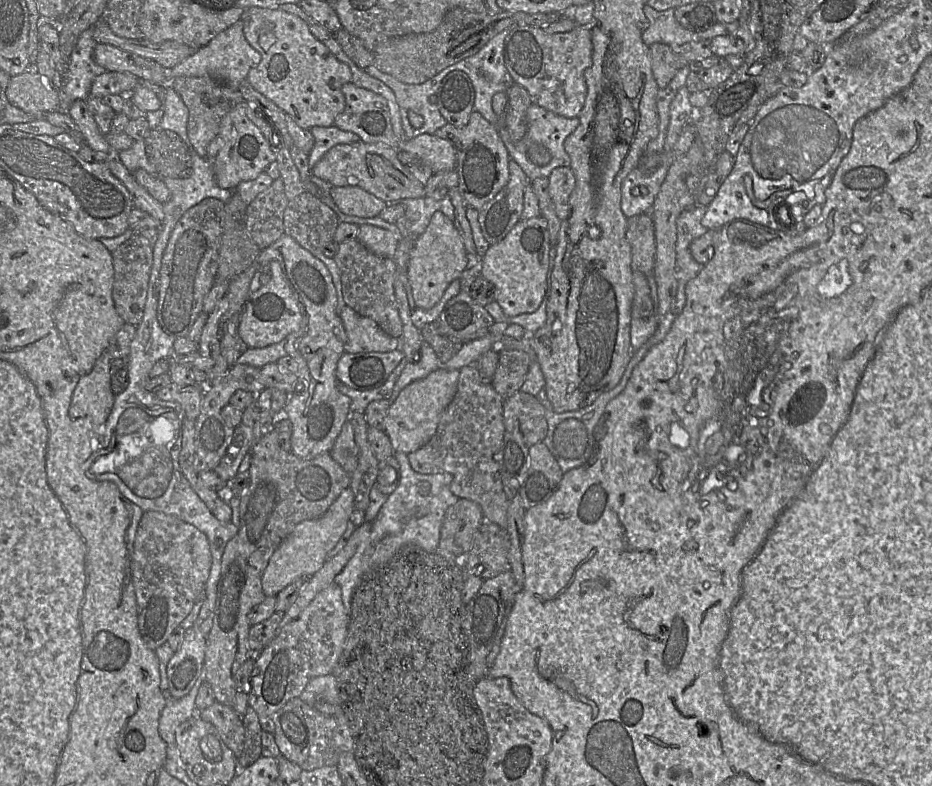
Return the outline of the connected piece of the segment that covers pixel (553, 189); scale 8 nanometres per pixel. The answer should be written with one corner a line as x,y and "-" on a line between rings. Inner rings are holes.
559,166
552,170
548,180
548,192
555,213
560,220
564,220
570,211
569,197
575,187
575,175
570,166

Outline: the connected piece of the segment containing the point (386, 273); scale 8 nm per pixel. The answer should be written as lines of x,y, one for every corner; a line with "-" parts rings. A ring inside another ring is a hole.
357,239
343,241
334,256
341,278
343,299
358,314
373,319
389,336
400,338
403,332
394,283
396,264
393,258
370,252

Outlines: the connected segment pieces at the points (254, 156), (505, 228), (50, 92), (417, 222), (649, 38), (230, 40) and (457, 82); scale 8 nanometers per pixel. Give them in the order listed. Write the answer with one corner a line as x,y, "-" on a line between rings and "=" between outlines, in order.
246,102
238,104
223,118
219,135
223,139
223,147
213,159
213,170
219,187
235,190
244,181
256,179
266,172
268,166
276,161
270,143
262,131
249,119
246,113
=
511,158
508,167
507,184
479,210
478,214
483,236
490,245
504,239
514,225
521,220
524,191
530,183
519,164
=
34,67
10,78
6,97
13,106
34,116
61,111
60,92
=
448,194
441,200
428,197
404,198
386,203
403,205
405,208
405,214
394,223
402,238
418,238
426,230
436,211
444,213
451,221
454,221
454,207
=
650,5
643,8
649,26
642,33
642,40
650,46
653,43
682,45
691,41
711,40
714,37
728,35
725,24
717,22
703,32
691,32
682,27
674,15
675,9
657,11
=
238,20
196,53
171,68
172,80
181,76
208,76
231,88
238,89
240,83
247,79
250,69
257,66
261,59
261,54
248,43
244,36
243,22
=
451,71
441,83
437,106
448,124
463,127
474,111
475,91
466,73

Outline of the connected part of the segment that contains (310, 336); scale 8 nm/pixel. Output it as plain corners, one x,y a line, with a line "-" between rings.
285,233
269,247
261,250
245,271
229,281
226,294
229,305
225,321
236,313
242,313
251,293
250,282
259,270
259,264
268,264
273,260
279,262
288,282
294,287
303,315
300,329
288,335
285,344
287,355
298,364
296,392
289,395
283,412
276,417
290,420
291,452
301,459
308,460
329,453
342,426
349,419
351,399
338,390
336,376
338,360
344,353
346,334
336,312
337,295
329,270
321,260

